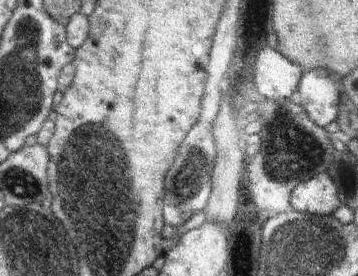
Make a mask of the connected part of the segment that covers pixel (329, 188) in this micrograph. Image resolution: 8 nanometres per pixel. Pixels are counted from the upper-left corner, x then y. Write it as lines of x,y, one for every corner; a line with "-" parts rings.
316,172
291,190
290,207
311,215
331,216
341,204
337,192
336,183
327,172

